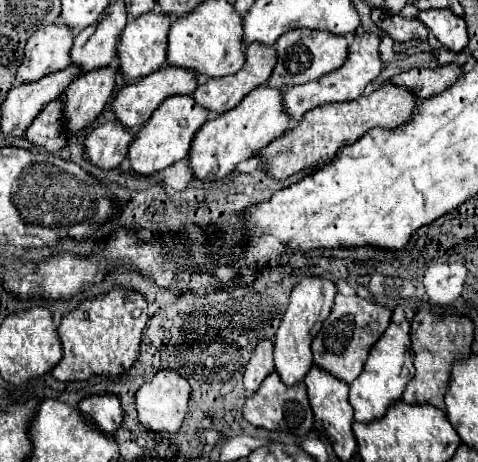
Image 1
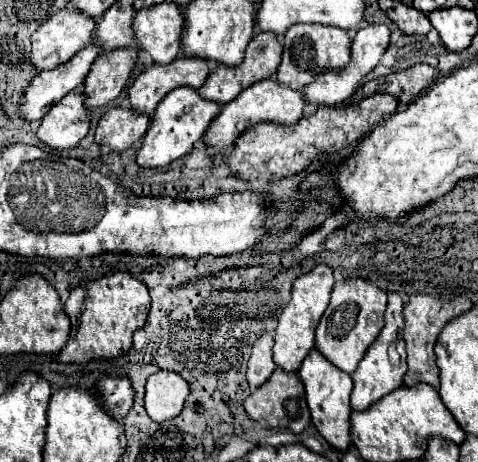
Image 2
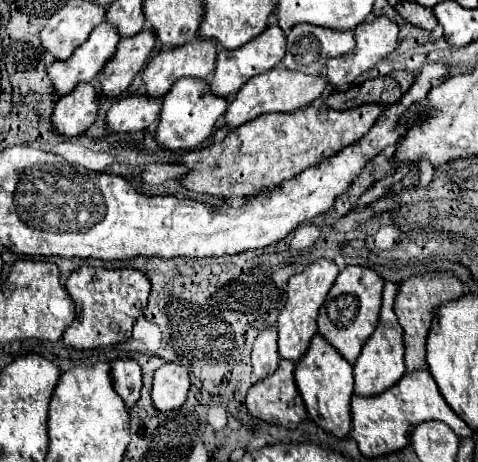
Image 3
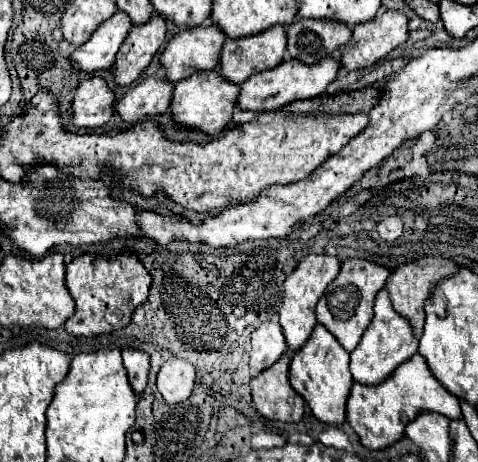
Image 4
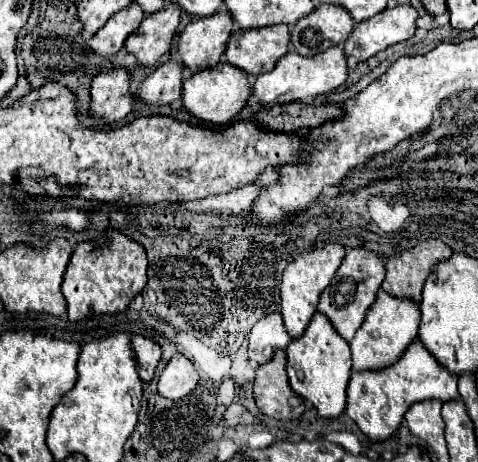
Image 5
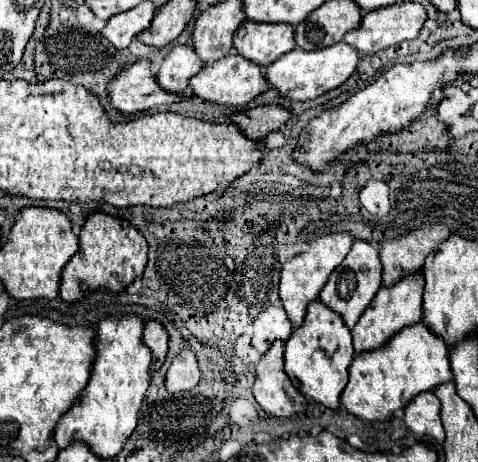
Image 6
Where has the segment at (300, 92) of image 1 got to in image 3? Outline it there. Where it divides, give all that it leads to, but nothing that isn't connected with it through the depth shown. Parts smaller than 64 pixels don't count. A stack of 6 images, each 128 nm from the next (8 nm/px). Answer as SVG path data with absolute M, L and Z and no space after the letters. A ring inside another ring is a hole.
M376 16L368 22L362 22L360 26L356 26L354 30L354 38L356 38L356 48L340 58L332 58L328 60L328 74L326 74L326 80L330 84L334 84L336 88L342 88L342 86L350 86L362 72L374 68L380 60L384 60L388 54L392 54L398 46L398 24L394 20L390 20L388 16Z

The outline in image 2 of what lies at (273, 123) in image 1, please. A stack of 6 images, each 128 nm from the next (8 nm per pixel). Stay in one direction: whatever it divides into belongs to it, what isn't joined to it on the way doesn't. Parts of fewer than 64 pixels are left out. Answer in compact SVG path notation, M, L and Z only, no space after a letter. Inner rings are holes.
M266 78L260 82L254 82L244 92L240 92L232 102L222 106L220 114L212 120L208 132L206 132L206 146L214 152L228 152L234 146L234 140L248 130L252 124L260 122L276 122L276 124L296 124L302 118L302 110L306 106L302 90L284 88L282 84L276 84L276 80Z

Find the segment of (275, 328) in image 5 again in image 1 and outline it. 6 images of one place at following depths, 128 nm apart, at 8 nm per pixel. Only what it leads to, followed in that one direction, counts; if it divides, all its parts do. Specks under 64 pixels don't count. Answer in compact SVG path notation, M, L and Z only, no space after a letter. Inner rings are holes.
M260 340L254 348L254 354L246 366L244 372L244 386L246 386L246 396L252 396L260 384L264 382L264 378L274 370L274 362L272 362L272 342L270 340Z

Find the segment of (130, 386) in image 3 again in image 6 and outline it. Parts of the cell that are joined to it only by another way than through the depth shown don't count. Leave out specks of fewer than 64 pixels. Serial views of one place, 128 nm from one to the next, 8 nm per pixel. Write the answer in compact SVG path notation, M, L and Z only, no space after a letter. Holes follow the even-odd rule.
M148 320L144 326L144 344L152 350L152 370L158 370L168 354L168 332L166 328L156 322L156 320Z

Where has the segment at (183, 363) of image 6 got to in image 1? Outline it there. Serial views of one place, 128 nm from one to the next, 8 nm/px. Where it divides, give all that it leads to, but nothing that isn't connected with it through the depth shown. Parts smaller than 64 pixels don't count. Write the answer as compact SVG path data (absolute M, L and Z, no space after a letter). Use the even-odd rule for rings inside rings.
M160 370L150 382L146 382L136 392L138 420L142 422L144 428L154 432L178 432L188 410L188 398L190 398L190 384L174 370Z

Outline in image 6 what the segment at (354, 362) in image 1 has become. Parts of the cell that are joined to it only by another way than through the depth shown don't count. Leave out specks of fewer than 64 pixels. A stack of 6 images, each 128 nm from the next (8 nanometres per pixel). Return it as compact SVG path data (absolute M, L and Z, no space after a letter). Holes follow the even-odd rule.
M354 240L352 250L344 258L344 262L330 274L330 280L322 288L320 300L328 308L338 312L344 318L344 322L348 324L348 328L352 328L358 322L358 318L362 316L362 312L366 310L366 306L370 304L370 300L374 298L374 294L378 292L380 284L382 284L382 264L378 258L378 248L374 248L372 244L368 244L364 240Z

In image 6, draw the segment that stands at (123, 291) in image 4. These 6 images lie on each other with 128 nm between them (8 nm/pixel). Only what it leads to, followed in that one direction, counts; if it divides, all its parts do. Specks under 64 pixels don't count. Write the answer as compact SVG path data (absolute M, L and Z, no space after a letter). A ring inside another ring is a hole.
M94 212L82 226L80 250L68 260L60 274L60 296L66 302L74 302L86 296L86 290L106 288L110 292L124 290L146 268L148 244L146 238L128 222L104 212Z

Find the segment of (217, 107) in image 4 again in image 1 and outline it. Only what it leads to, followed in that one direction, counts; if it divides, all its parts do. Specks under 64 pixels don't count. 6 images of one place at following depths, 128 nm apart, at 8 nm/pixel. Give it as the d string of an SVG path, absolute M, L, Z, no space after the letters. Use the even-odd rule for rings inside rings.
M176 94L166 98L160 108L154 110L150 120L138 130L134 142L128 150L128 160L138 174L154 174L164 170L166 166L182 160L190 152L190 142L196 130L208 120L208 110L200 108L192 96Z

